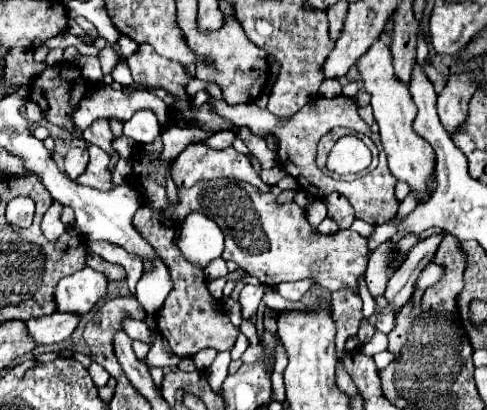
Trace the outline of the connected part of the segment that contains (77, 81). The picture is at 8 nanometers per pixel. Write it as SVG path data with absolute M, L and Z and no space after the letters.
M58 63L54 67L44 69L38 79L34 79L32 87L30 87L30 101L38 103L38 107L42 109L42 115L46 121L66 129L68 133L78 133L78 129L72 125L72 113L76 109L76 105L80 103L80 99L84 97L86 89L88 89L88 81L82 77L82 71L78 65L74 63Z

